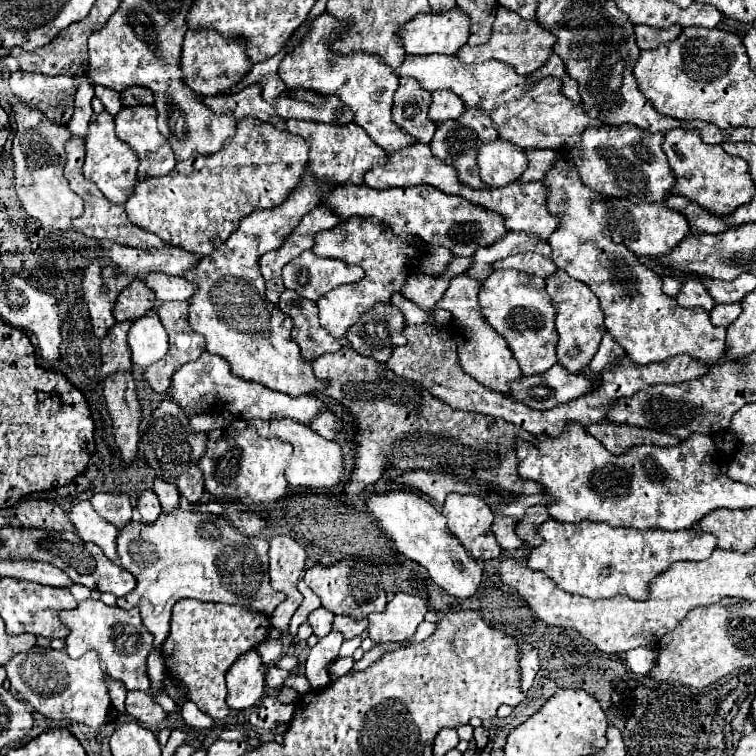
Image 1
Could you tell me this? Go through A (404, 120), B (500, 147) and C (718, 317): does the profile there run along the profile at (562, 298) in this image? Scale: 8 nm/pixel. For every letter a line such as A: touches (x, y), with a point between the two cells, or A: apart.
A: apart
B: apart
C: apart

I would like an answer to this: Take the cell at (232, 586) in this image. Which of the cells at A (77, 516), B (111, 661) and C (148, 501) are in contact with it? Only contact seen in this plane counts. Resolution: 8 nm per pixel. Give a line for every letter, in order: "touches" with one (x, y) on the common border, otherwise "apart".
A: touches (116, 546)
B: touches (141, 619)
C: touches (151, 522)

